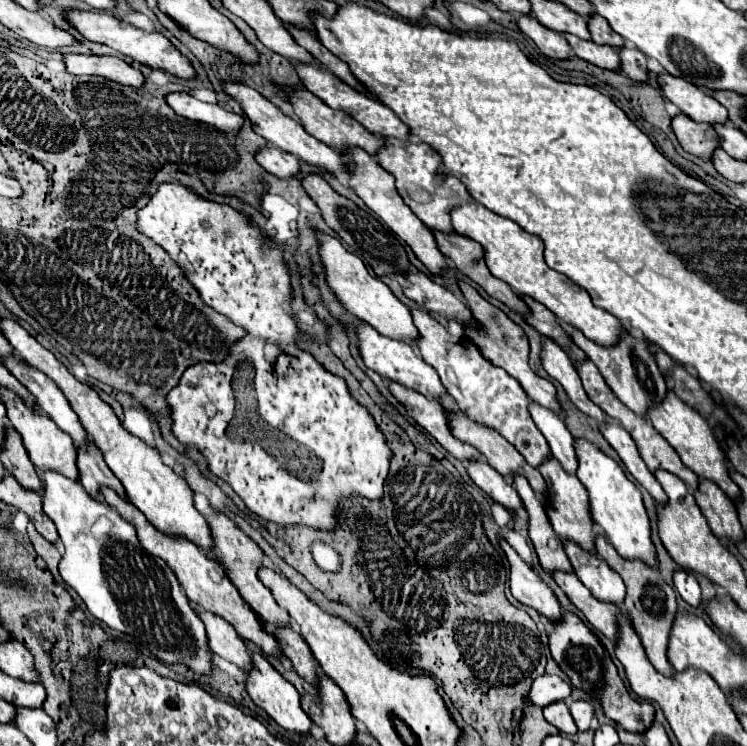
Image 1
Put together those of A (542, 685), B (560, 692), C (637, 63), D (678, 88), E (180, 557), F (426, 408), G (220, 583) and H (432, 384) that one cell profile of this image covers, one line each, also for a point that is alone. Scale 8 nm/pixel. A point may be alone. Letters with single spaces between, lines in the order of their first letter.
A B
C
D
E G
F
H

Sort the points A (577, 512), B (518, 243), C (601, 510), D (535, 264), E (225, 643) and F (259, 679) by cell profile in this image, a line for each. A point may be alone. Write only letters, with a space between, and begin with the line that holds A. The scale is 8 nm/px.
A
B D
C
E
F

